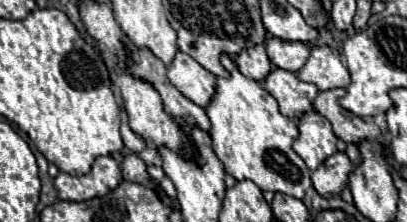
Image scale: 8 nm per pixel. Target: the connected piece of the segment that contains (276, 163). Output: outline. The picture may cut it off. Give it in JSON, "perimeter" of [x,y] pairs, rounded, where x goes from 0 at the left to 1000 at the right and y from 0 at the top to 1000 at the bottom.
{"perimeter":[[[545,248],[545,293],[565,320],[565,347],[536,347],[536,401],[506,482],[506,509],[521,554],[521,671],[545,725],[550,770],[580,815],[624,815],[644,860],[683,860],[742,896],[767,842],[767,815],[762,761],[717,671],[717,644],[732,617],[732,563],[698,527],[678,446],[639,374],[600,347],[560,248]]]}

